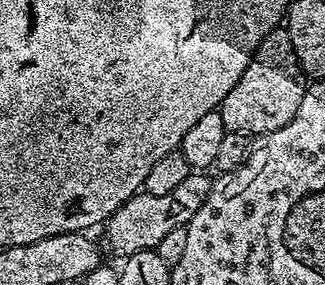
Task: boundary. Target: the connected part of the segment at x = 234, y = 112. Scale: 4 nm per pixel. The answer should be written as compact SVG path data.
M287 28L272 30L252 53L246 72L242 72L242 80L238 80L238 84L226 92L226 100L222 100L219 112L225 131L259 136L290 124L294 112L298 112L298 104L302 104L305 89L306 75L298 64L290 32Z

